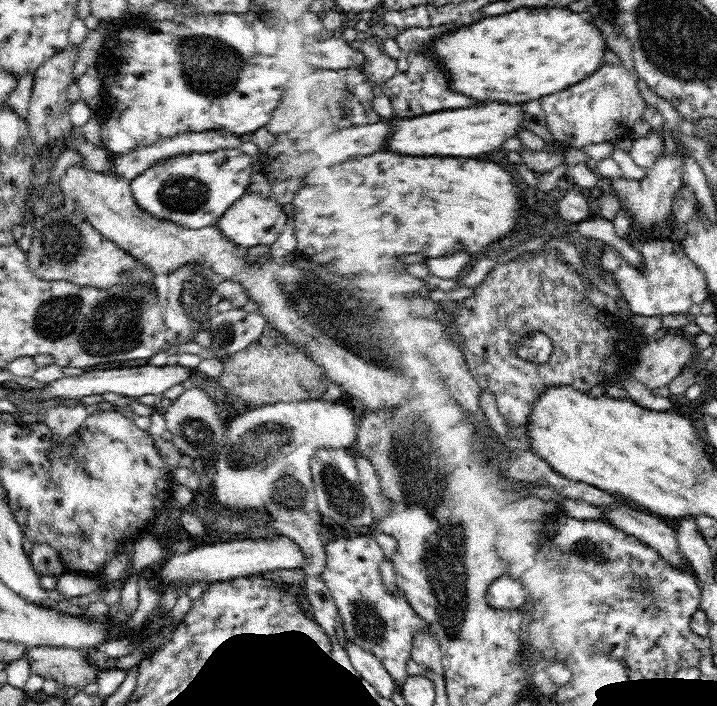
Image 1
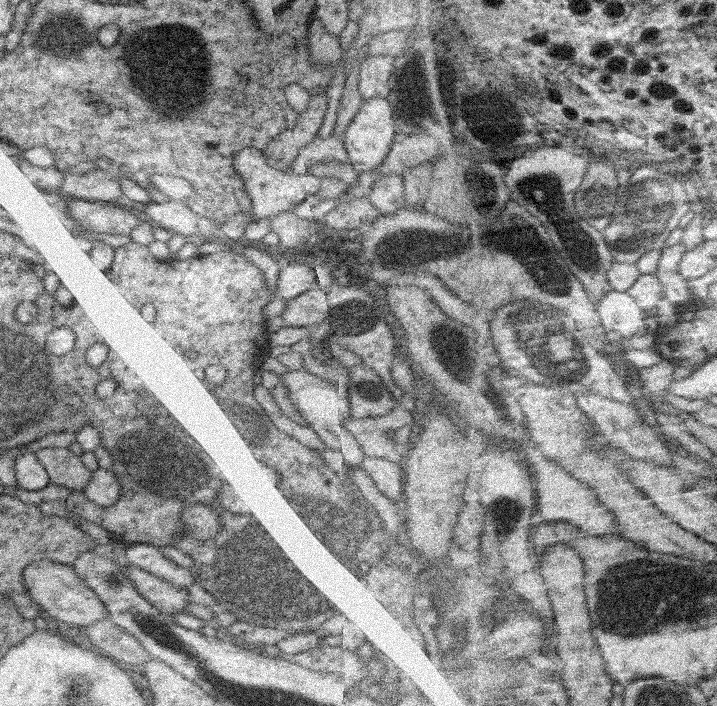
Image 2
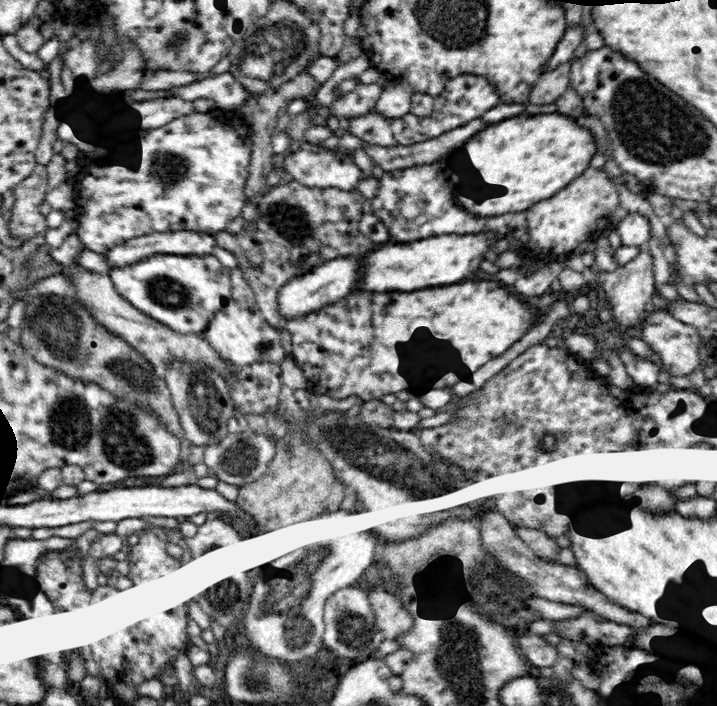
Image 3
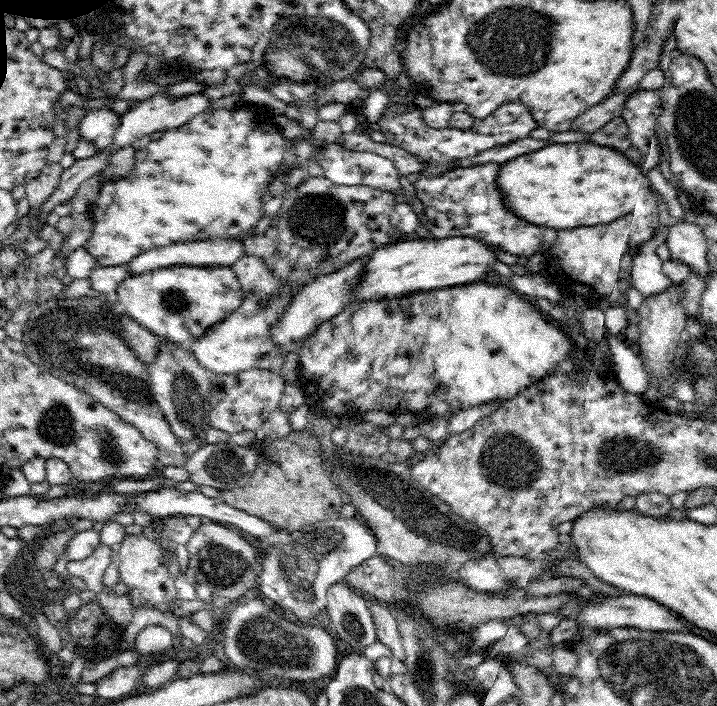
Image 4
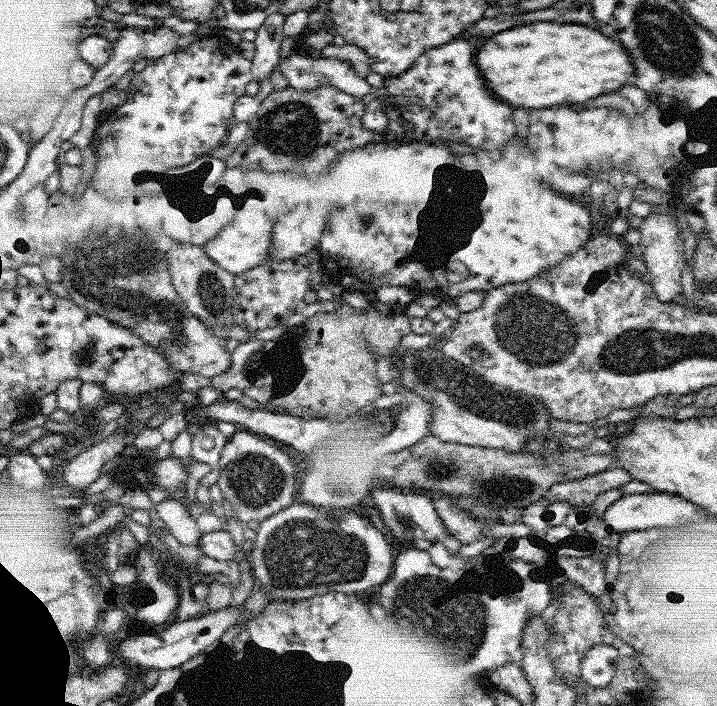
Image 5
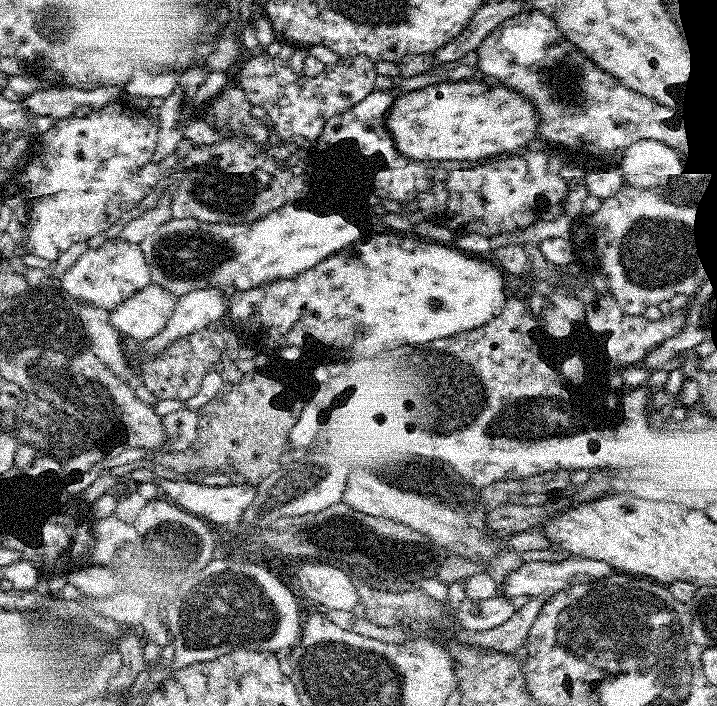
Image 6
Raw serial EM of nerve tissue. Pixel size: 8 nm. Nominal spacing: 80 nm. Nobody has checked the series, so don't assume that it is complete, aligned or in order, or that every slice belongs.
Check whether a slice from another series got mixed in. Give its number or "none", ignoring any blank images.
2

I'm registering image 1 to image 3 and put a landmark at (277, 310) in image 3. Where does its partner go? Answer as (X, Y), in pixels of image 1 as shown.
(289, 194)

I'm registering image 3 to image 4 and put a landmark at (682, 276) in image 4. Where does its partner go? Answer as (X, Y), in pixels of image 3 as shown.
(641, 258)

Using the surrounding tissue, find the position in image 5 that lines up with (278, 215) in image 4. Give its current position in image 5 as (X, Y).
(248, 130)

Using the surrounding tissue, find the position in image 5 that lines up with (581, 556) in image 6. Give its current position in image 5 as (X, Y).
(671, 497)

